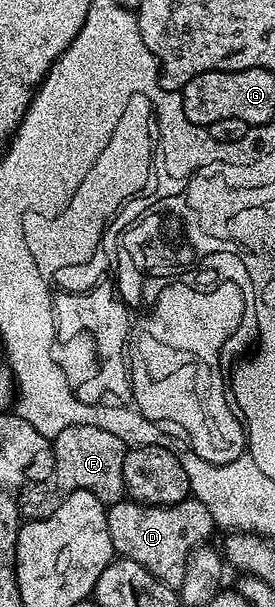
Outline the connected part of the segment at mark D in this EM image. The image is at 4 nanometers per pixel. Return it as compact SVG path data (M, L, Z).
M125 499L107 506L106 512L113 550L123 560L146 567L150 575L174 590L179 590L186 576L191 553L203 546L214 530L207 501L189 499L176 505L142 505L139 501Z

